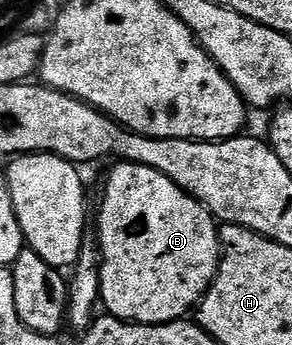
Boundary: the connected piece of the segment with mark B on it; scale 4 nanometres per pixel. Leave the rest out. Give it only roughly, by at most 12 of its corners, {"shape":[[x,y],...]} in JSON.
{"shape":[[119,162],[98,207],[101,306],[176,323],[218,272],[219,224]]}

